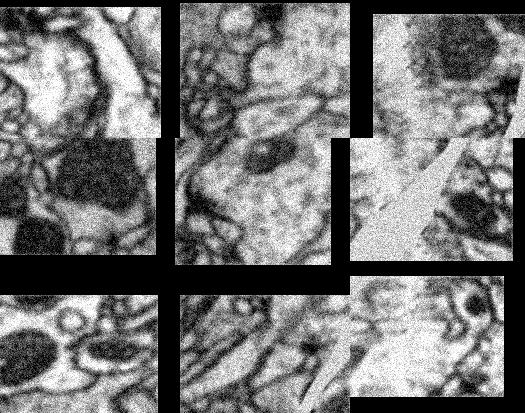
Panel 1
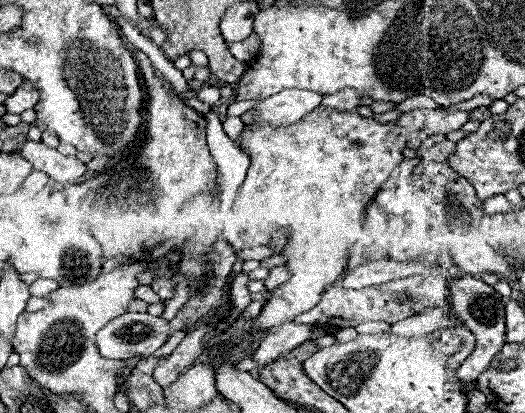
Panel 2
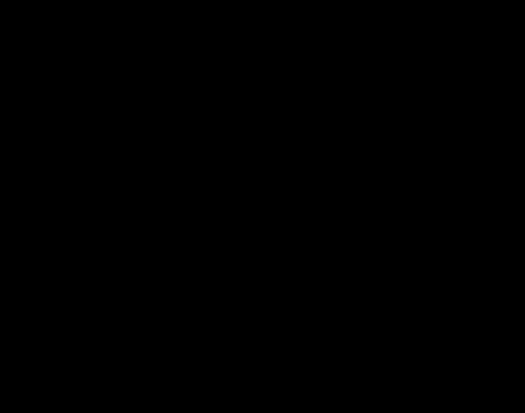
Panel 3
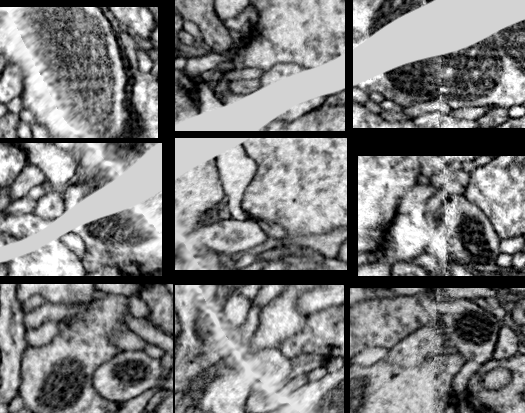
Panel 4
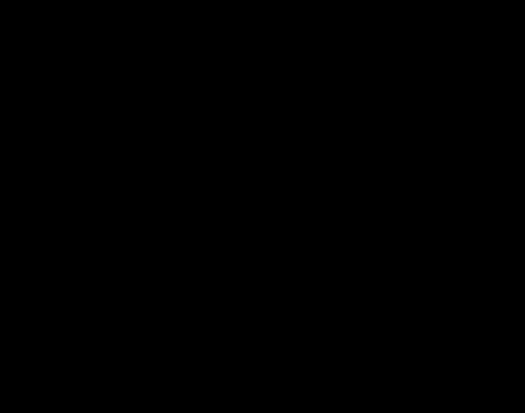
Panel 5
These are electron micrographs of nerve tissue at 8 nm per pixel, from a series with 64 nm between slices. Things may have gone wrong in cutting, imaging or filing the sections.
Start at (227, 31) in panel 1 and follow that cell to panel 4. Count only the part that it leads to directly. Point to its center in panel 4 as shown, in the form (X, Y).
(233, 0)

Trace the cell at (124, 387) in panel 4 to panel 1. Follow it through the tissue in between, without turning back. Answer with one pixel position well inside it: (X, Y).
(102, 353)

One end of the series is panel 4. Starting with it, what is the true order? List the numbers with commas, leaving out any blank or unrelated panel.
4, 2, 1

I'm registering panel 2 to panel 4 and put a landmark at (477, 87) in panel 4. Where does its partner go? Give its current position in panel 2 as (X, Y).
(461, 80)

